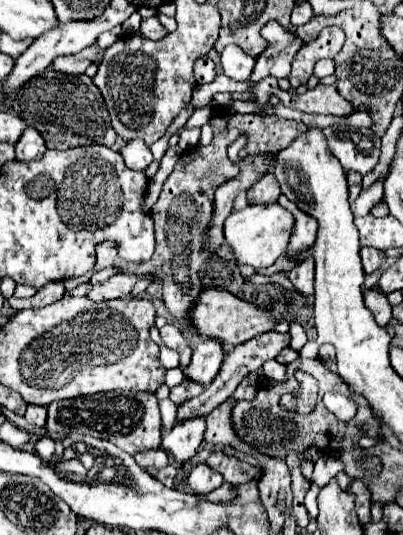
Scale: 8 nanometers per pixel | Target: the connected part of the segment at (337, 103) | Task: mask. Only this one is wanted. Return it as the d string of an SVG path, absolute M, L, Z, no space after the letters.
M318 83L314 89L298 95L292 93L292 107L302 113L322 113L322 115L348 115L352 113L352 105L342 99L336 87L326 87Z

